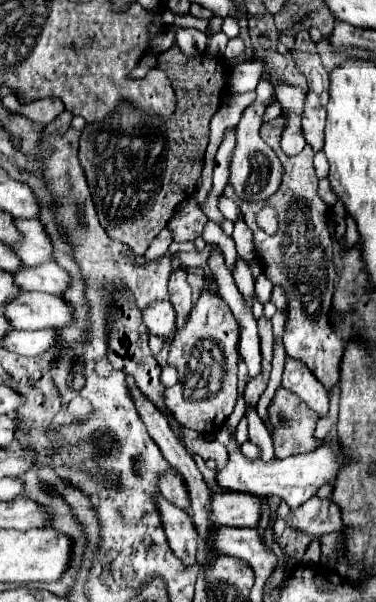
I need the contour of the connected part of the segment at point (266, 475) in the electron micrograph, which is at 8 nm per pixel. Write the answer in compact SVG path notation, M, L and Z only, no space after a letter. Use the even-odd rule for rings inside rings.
M239 341L237 343L238 351L238 400L236 408L232 412L232 416L226 420L226 424L216 432L216 442L224 444L228 448L228 462L224 468L220 468L216 472L216 484L224 490L232 490L232 492L248 492L248 494L258 494L258 496L276 496L280 500L284 500L290 508L300 506L302 502L306 502L306 498L310 500L314 496L314 492L324 486L326 482L334 482L340 466L342 466L342 450L338 440L332 440L330 444L324 444L320 448L316 448L310 454L298 454L298 456L290 456L284 460L270 460L270 462L262 462L262 458L250 460L240 452L238 442L232 438L232 430L236 430L242 414L245 414L246 406L244 400L244 388L248 382L249 375L247 366L239 352Z

